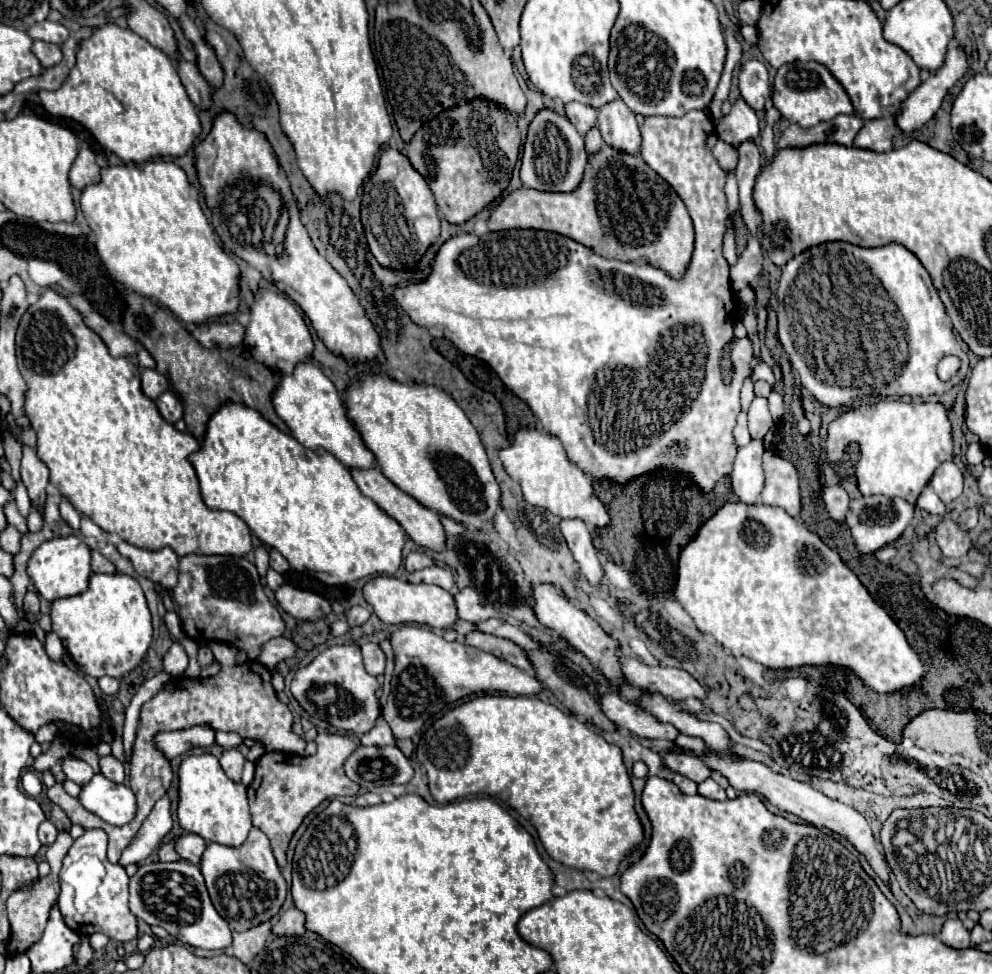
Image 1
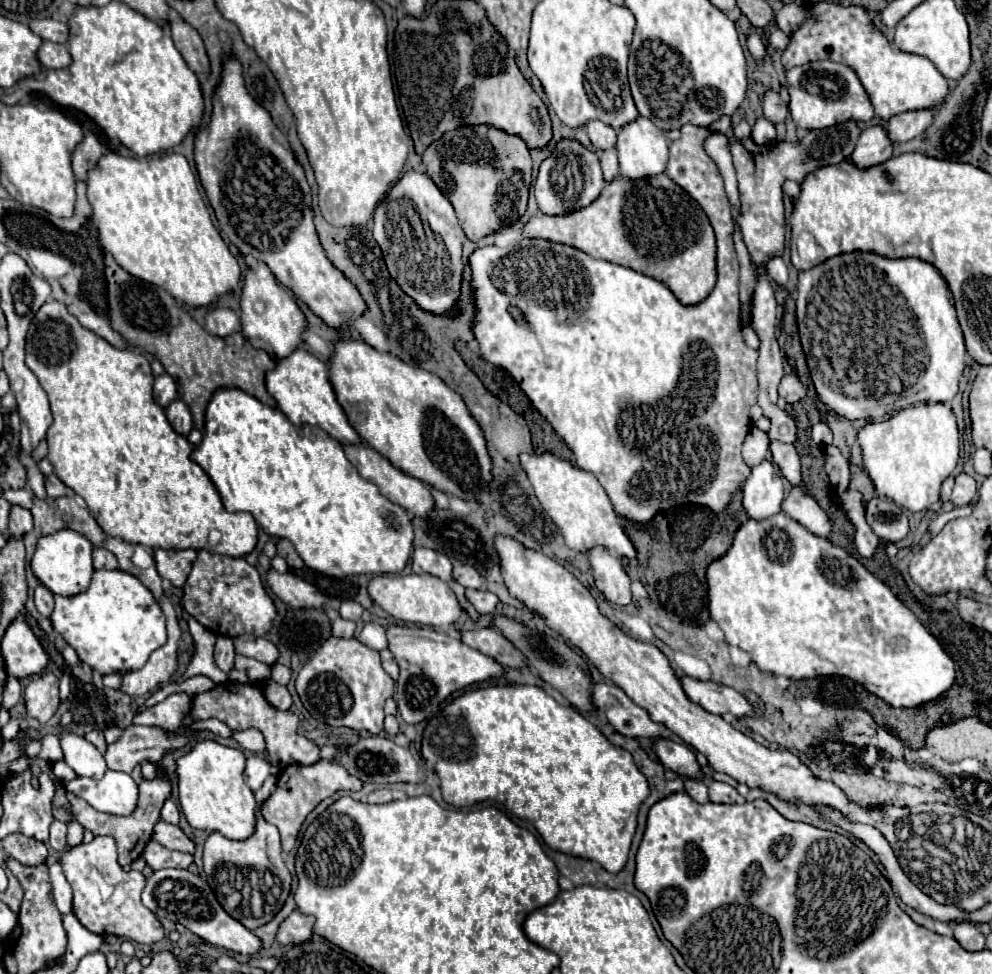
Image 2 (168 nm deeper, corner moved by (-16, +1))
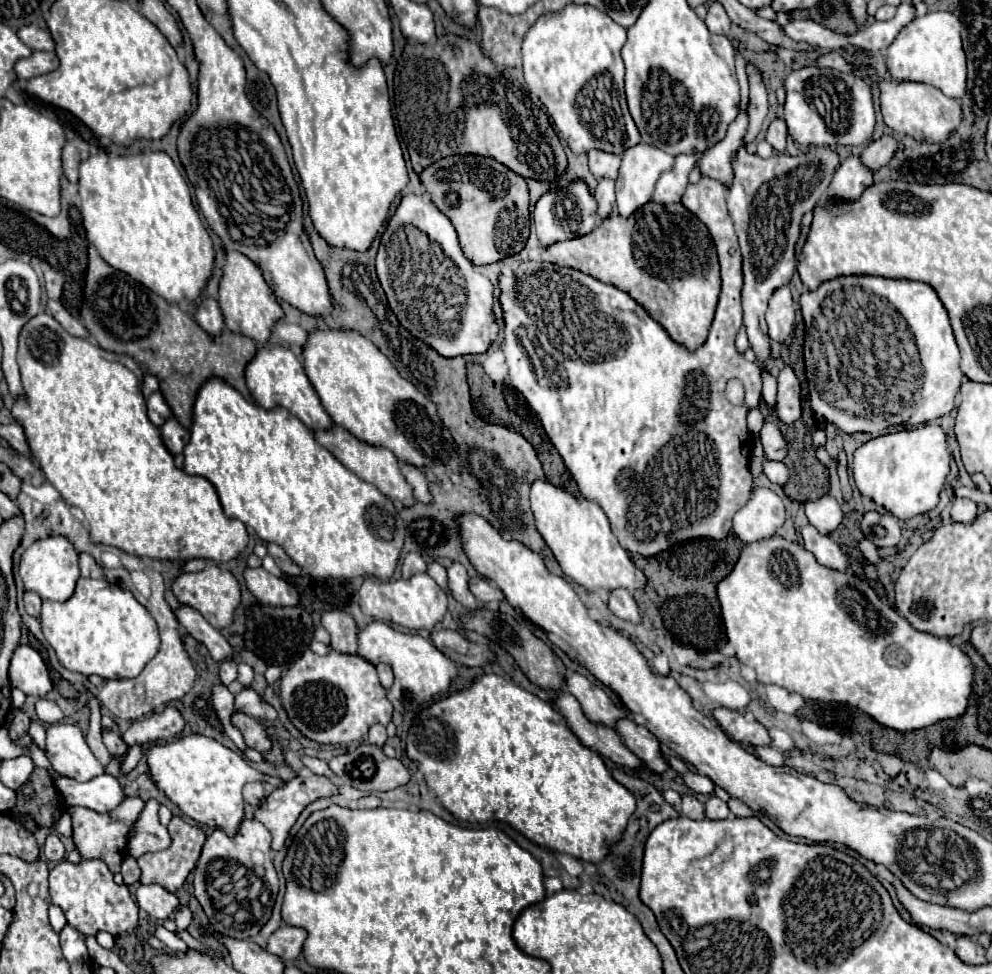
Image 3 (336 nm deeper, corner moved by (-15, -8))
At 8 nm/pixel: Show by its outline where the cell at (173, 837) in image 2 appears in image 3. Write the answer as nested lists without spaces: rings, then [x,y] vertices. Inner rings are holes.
[[[149,799],[127,835],[127,853],[135,859],[139,859],[143,853],[161,851],[171,845],[167,829],[159,823],[157,809],[159,803],[155,799]]]

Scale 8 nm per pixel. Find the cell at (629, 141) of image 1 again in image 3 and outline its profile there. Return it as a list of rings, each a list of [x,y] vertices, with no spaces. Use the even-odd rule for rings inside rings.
[[[643,143],[643,145],[635,145],[635,149],[627,149],[627,153],[623,153],[623,159],[621,159],[619,177],[615,181],[619,215],[621,217],[629,217],[637,209],[641,209],[645,203],[649,203],[659,175],[669,171],[673,165],[675,165],[673,157],[669,153],[665,153],[665,151],[661,151],[661,149],[655,149],[653,145],[645,145]]]

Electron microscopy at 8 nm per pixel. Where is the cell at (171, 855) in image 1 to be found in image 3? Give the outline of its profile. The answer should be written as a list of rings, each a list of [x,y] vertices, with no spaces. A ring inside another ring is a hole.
[[[173,817],[167,825],[167,831],[171,835],[171,845],[163,851],[157,851],[157,853],[145,853],[143,857],[137,859],[137,863],[141,869],[141,885],[157,883],[163,889],[167,889],[169,893],[175,893],[185,883],[185,879],[193,871],[193,867],[197,865],[197,859],[201,855],[201,847],[205,843],[205,833],[201,827],[191,825],[191,823],[183,821],[181,817]]]

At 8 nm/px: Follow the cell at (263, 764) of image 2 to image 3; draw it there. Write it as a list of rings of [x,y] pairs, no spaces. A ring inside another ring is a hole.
[[[255,781],[255,783],[247,783],[247,785],[243,787],[243,799],[245,799],[249,805],[257,807],[257,805],[263,801],[263,797],[265,797],[263,783]]]

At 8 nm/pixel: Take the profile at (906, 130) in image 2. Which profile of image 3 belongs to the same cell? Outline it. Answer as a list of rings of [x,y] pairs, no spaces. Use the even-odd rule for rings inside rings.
[[[881,137],[877,141],[871,141],[863,149],[859,159],[867,169],[871,169],[875,173],[879,167],[887,165],[887,161],[893,157],[895,149],[897,149],[897,141],[893,137]]]

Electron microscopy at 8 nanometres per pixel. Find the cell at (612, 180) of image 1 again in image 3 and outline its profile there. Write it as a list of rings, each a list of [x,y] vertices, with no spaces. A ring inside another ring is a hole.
[[[651,201],[627,221],[609,217],[591,235],[551,245],[541,257],[629,293],[685,349],[693,351],[707,341],[721,293],[719,261],[707,227],[681,203],[661,207]]]

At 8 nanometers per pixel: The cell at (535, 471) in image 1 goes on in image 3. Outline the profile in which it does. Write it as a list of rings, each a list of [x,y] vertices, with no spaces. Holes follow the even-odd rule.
[[[535,481],[531,487],[531,511],[537,531],[553,551],[561,571],[585,591],[595,593],[603,589],[609,593],[623,587],[633,593],[645,587],[647,581],[643,571],[635,567],[629,553],[619,545],[609,527],[607,515],[599,509],[599,505],[587,499],[575,499],[571,493],[551,485],[549,481]]]

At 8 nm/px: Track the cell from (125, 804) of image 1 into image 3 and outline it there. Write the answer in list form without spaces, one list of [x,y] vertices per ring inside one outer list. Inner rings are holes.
[[[107,773],[93,777],[89,781],[75,781],[71,777],[55,779],[55,789],[63,803],[93,809],[97,813],[107,813],[119,805],[125,795],[119,781]]]

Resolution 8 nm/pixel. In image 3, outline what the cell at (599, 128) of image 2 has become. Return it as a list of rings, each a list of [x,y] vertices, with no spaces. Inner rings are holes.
[[[591,151],[589,153],[589,171],[597,179],[617,179],[621,165],[621,157],[613,153],[603,153],[603,151]]]

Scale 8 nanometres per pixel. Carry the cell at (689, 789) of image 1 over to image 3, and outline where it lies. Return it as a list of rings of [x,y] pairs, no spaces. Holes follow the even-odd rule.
[[[683,795],[681,815],[689,817],[689,819],[695,819],[695,821],[701,821],[701,819],[705,819],[705,809],[693,795]]]

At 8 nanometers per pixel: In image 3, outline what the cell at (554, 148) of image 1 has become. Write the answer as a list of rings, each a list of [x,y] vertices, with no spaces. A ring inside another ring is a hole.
[[[579,179],[565,189],[543,195],[533,209],[533,221],[537,227],[537,237],[543,247],[549,247],[557,241],[589,235],[599,225],[599,215],[595,213],[595,197],[589,193],[587,185]]]

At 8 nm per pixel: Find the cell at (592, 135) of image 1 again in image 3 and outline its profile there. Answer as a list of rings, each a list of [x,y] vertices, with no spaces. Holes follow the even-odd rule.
[[[599,179],[599,185],[595,189],[595,201],[597,201],[597,215],[601,219],[607,219],[615,213],[615,183],[607,179]]]

